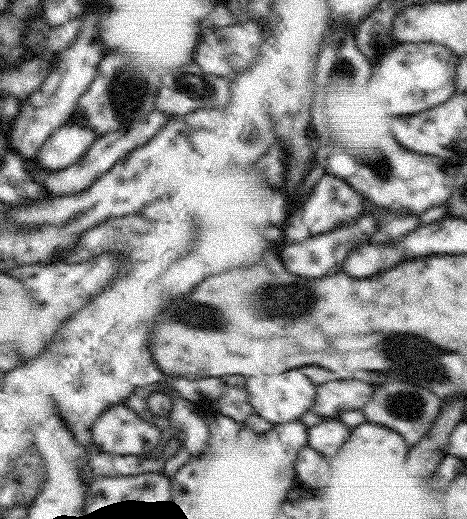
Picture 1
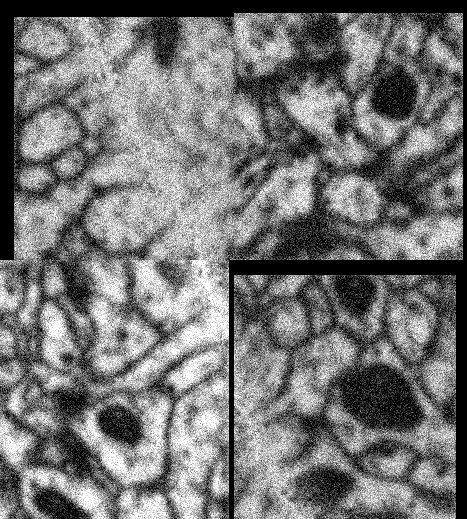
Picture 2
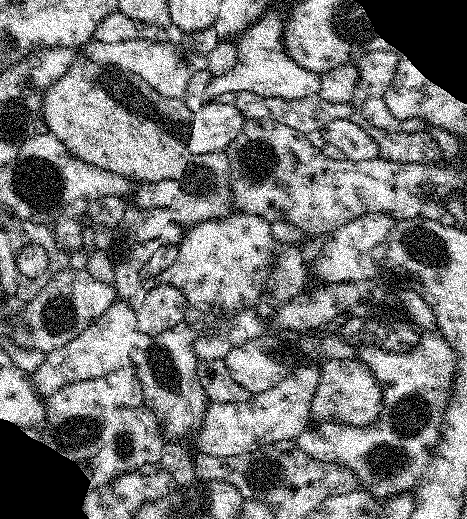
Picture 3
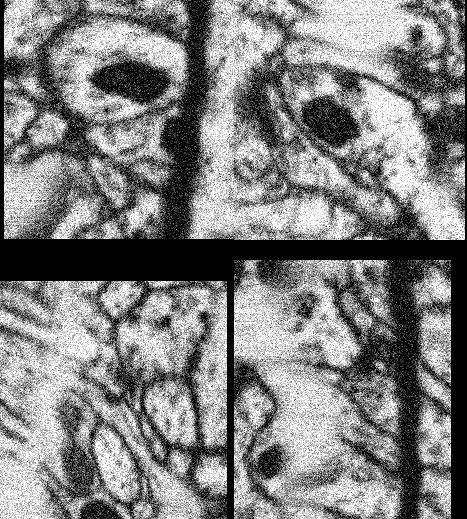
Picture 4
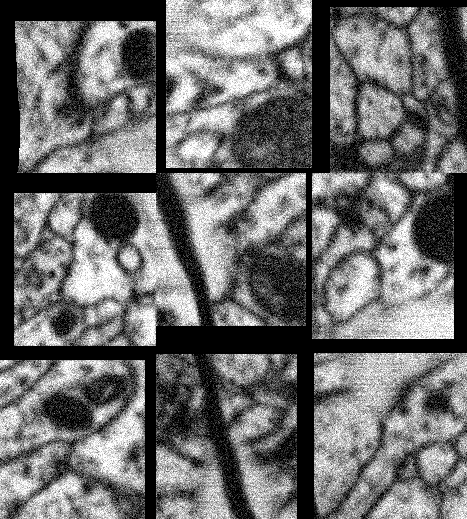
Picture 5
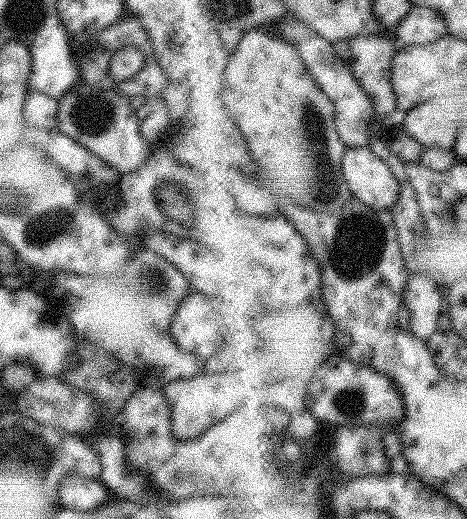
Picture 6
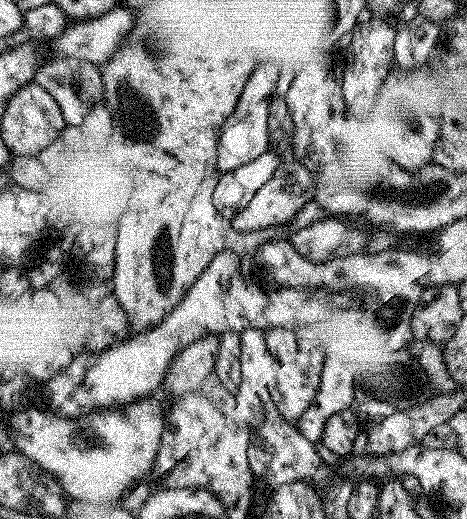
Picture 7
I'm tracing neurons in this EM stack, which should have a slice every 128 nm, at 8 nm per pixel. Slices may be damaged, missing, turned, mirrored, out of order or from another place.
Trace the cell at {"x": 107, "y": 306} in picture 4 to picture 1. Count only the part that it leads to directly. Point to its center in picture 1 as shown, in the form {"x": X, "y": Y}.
{"x": 462, "y": 502}

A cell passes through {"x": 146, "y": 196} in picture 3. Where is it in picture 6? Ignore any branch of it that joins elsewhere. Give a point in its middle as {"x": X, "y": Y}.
{"x": 255, "y": 199}

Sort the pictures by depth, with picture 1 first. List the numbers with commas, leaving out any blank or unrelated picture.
1, 7, 2, 3, 6, 5, 4

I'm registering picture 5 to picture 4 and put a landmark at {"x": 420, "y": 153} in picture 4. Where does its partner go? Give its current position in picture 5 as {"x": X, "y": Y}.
{"x": 53, "y": 80}

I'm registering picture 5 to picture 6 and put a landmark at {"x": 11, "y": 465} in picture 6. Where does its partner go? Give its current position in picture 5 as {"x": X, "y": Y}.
{"x": 276, "y": 128}

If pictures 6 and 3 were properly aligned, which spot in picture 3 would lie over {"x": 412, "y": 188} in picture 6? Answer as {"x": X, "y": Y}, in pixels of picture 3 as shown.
{"x": 240, "y": 87}

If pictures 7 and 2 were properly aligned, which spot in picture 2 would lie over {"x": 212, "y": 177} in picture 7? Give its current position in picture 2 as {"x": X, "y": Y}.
{"x": 233, "y": 182}

